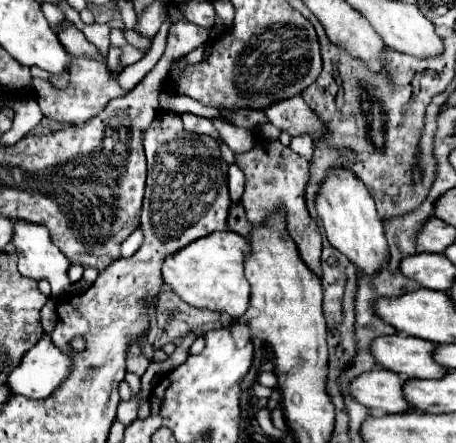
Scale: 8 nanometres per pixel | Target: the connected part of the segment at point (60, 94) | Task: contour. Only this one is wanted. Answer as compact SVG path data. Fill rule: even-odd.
M82 55L74 59L70 67L70 85L66 89L58 89L46 79L32 77L32 95L36 97L36 103L40 105L44 117L54 121L64 121L64 123L84 123L96 117L102 109L106 109L106 105L112 99L126 95L126 91L120 87L118 79L106 69L106 59L102 55L100 59Z

